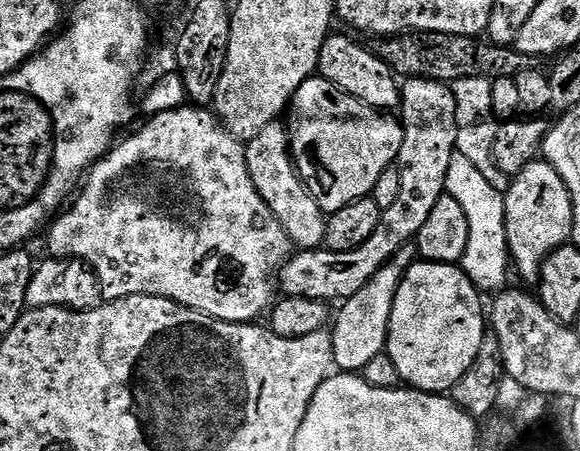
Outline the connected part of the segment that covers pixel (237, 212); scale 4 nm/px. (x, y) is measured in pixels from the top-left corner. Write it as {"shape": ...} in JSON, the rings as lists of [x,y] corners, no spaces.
{"shape":[[[184,107],[165,111],[150,118],[146,124],[140,133],[125,138],[123,142],[120,140],[103,160],[95,162],[93,168],[86,174],[85,184],[78,190],[77,196],[50,222],[51,234],[47,237],[47,249],[51,253],[48,254],[55,259],[84,261],[97,275],[103,297],[107,301],[125,299],[129,295],[153,295],[209,315],[213,319],[238,325],[258,322],[259,316],[262,313],[264,316],[273,304],[273,296],[271,297],[273,282],[283,264],[287,262],[287,258],[291,256],[293,246],[285,227],[277,223],[277,215],[269,211],[265,199],[257,195],[253,179],[249,179],[249,167],[245,167],[244,142],[238,141],[207,107]]]}

